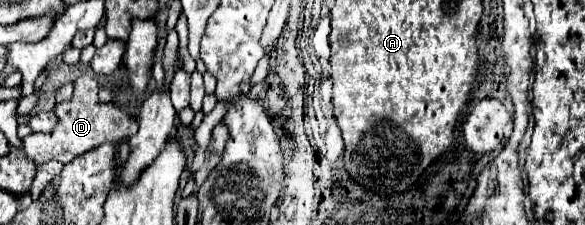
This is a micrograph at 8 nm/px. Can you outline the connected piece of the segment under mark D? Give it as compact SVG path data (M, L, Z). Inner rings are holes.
M83 73L75 83L79 83L79 85L75 85L73 97L55 107L55 115L59 119L57 125L51 131L31 133L23 139L23 149L29 155L29 159L33 159L35 165L47 163L51 159L69 163L75 157L79 157L103 143L125 141L137 133L137 121L125 109L115 107L111 103L99 103L99 99L95 95L97 87L87 85L87 83L97 83L91 73Z

